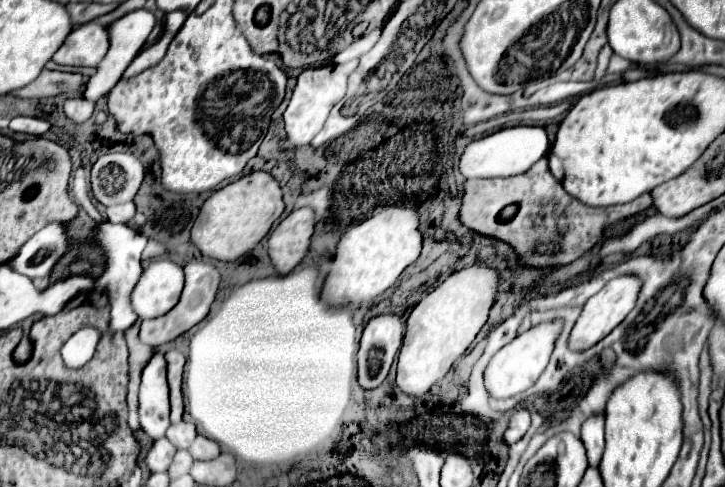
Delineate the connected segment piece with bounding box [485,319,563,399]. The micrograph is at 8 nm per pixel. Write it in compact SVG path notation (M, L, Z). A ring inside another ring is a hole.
M559 319L545 321L545 323L539 323L531 329L527 329L525 333L517 335L511 343L507 343L503 349L499 349L485 369L487 391L497 399L507 399L507 397L527 391L539 379L539 375L545 371L561 329L563 329L563 321L559 321Z

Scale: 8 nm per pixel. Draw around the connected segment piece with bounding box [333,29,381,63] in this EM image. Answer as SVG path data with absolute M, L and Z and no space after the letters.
M375 29L375 31L367 33L367 35L363 35L359 41L351 43L345 51L337 53L333 61L335 61L335 63L347 63L347 61L351 61L351 59L359 59L363 53L367 53L367 51L377 43L379 35L381 35L381 29Z

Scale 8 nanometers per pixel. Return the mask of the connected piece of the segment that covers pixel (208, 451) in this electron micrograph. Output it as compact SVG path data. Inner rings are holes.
M199 435L199 437L195 439L195 443L189 447L189 451L191 451L191 455L193 455L195 459L199 459L199 461L209 461L209 459L219 457L221 447L219 447L217 443L209 441L207 437Z

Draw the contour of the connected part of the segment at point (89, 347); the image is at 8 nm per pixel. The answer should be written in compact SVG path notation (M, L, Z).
M93 327L77 331L77 335L73 335L63 345L63 361L65 361L65 365L69 369L83 367L93 357L99 337L101 337L101 333L97 329L93 329Z

